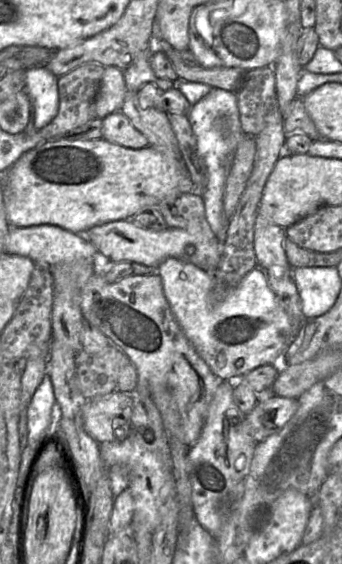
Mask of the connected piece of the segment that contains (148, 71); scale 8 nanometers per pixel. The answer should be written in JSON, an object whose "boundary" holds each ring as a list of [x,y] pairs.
{"boundary":[[[151,49],[142,51],[125,70],[124,79],[129,92],[137,93],[147,83],[153,83],[162,90],[176,87],[175,81],[159,78],[150,66]]]}

